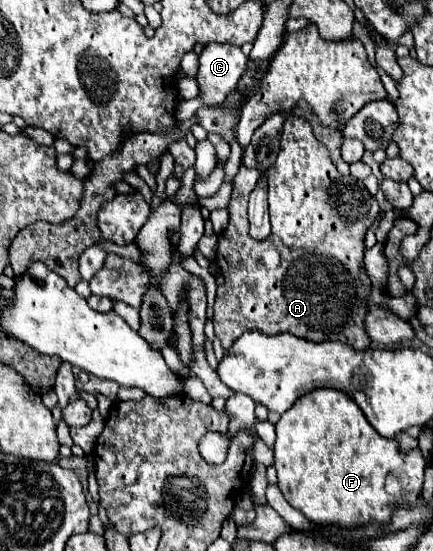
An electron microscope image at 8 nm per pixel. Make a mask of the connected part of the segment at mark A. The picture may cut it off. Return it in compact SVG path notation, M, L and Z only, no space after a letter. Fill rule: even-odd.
M287 114L281 134L281 152L277 162L267 170L269 182L269 216L271 216L271 234L265 240L255 240L249 236L249 220L247 220L247 202L249 194L259 180L259 172L251 168L239 168L233 178L233 194L227 206L229 210L229 226L219 234L219 250L215 256L215 264L225 276L225 284L217 288L215 298L215 334L223 342L223 348L231 346L235 338L239 338L245 330L259 328L267 334L289 332L293 336L311 340L311 342L343 342L353 350L371 348L371 338L365 330L365 316L369 312L369 296L371 296L371 280L365 272L363 254L365 254L365 232L373 224L379 214L379 204L365 190L365 186L355 178L343 178L331 158L329 150L315 140L311 126L305 118ZM265 250L279 252L279 264L269 268L263 262Z

